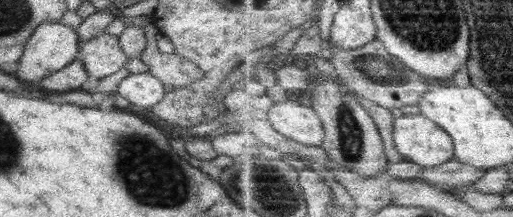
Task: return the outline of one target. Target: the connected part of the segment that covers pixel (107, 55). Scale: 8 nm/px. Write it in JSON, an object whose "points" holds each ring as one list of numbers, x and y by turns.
{"points":[[99,33,79,47,83,55,82,66,89,77,101,79,126,65,127,57,118,44,118,37]]}

